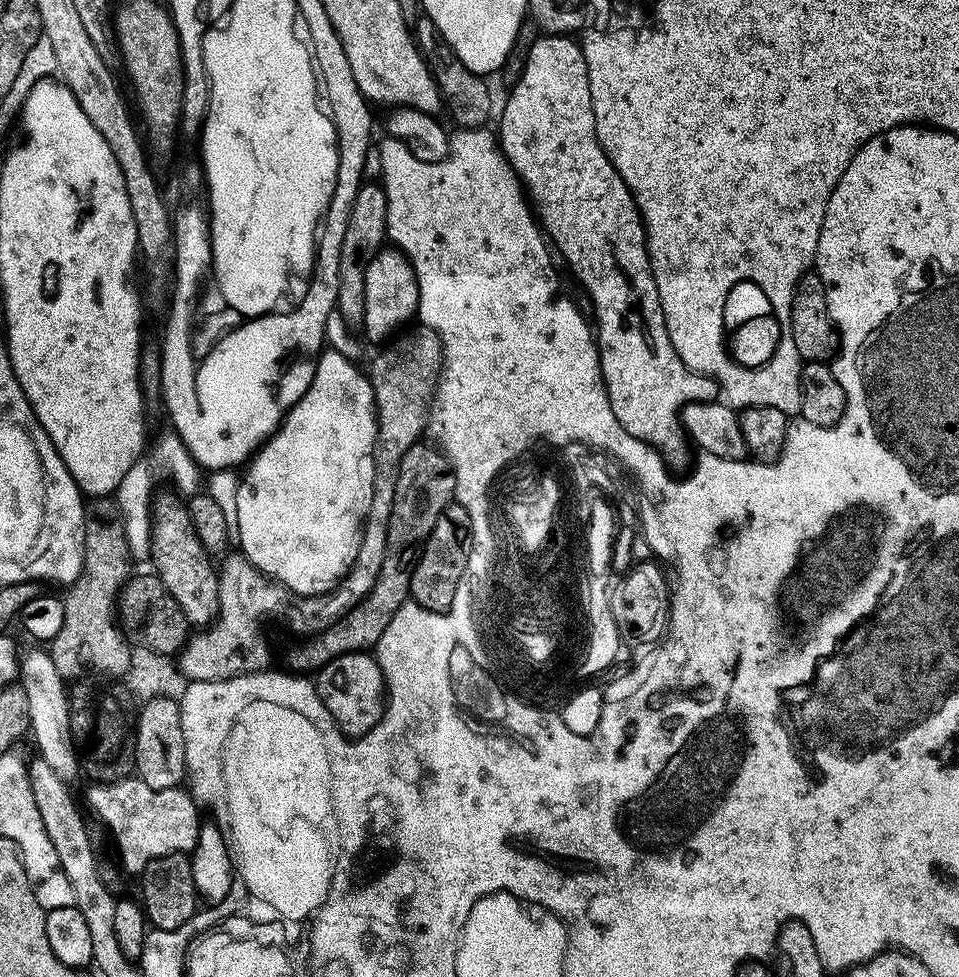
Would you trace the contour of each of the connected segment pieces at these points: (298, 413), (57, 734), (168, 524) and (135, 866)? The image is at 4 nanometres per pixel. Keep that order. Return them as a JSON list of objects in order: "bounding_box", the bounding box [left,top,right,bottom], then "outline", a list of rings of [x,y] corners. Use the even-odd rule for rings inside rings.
[{"bounding_box":[234,350,380,598],"outline":[[[328,350],[321,355],[316,365],[316,377],[307,392],[300,397],[295,406],[285,415],[279,432],[251,457],[246,471],[240,481],[236,498],[236,525],[234,532],[240,535],[240,548],[243,559],[247,560],[259,575],[275,582],[281,589],[293,592],[296,598],[324,598],[327,592],[341,587],[344,579],[355,569],[358,550],[362,550],[364,525],[372,515],[372,503],[376,497],[376,441],[380,438],[380,421],[376,418],[376,399],[372,381],[367,375],[359,372],[357,365],[342,354]]]},{"bounding_box":[19,652,81,784],"outline":[[[44,652],[23,653],[20,662],[19,683],[30,698],[30,718],[32,719],[31,739],[36,739],[40,747],[39,755],[67,784],[81,773],[76,738],[72,731],[71,699],[65,677],[60,675],[58,666],[54,666],[51,655]]]},{"bounding_box":[151,503,220,630],"outline":[[[157,503],[152,513],[151,563],[156,564],[155,575],[170,590],[174,602],[182,606],[182,614],[186,614],[189,625],[196,630],[211,626],[220,615],[220,578],[208,560],[210,554],[196,536],[187,507],[183,503]]]},{"bounding_box":[88,778,201,874],"outline":[[[139,778],[120,780],[117,784],[96,784],[88,792],[88,804],[92,812],[108,827],[116,848],[120,851],[120,864],[128,872],[142,874],[150,862],[154,862],[163,856],[178,856],[190,854],[198,846],[200,841],[201,809],[193,799],[191,791],[183,787],[170,790],[150,790],[150,786],[143,784]]]}]

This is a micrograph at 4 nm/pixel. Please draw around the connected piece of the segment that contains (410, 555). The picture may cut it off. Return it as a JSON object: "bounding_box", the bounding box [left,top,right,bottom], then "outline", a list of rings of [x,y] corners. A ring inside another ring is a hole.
{"bounding_box":[288,442,456,674],"outline":[[[421,442],[413,446],[410,454],[402,458],[402,470],[398,478],[398,486],[394,494],[394,510],[388,520],[388,547],[390,549],[386,562],[382,566],[382,574],[378,574],[378,582],[374,590],[363,600],[353,612],[347,613],[333,628],[326,629],[318,636],[305,639],[301,648],[296,648],[289,658],[288,664],[293,673],[316,674],[325,668],[330,662],[342,658],[351,652],[368,652],[379,645],[382,634],[386,632],[386,626],[394,620],[394,614],[409,603],[412,595],[412,570],[418,559],[418,549],[430,538],[434,526],[438,524],[438,518],[444,516],[448,507],[456,500],[456,473],[452,471],[452,464],[439,447],[428,442]]]}

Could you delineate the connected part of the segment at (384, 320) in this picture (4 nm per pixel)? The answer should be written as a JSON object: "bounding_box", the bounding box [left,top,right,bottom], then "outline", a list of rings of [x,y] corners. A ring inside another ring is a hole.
{"bounding_box":[364,248,420,341],"outline":[[[386,248],[378,258],[370,264],[370,270],[364,273],[364,334],[370,340],[389,341],[394,332],[399,333],[411,319],[419,313],[420,291],[418,290],[417,274],[413,264],[400,249]]]}

